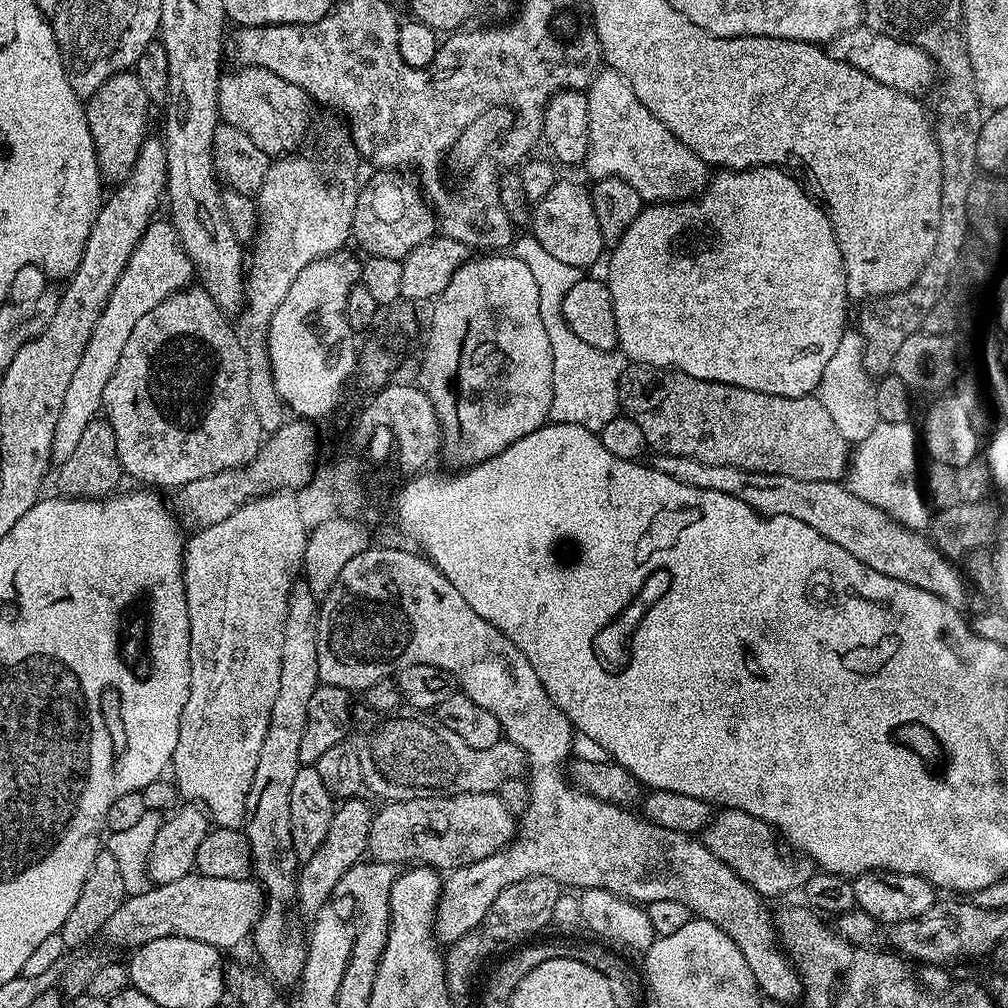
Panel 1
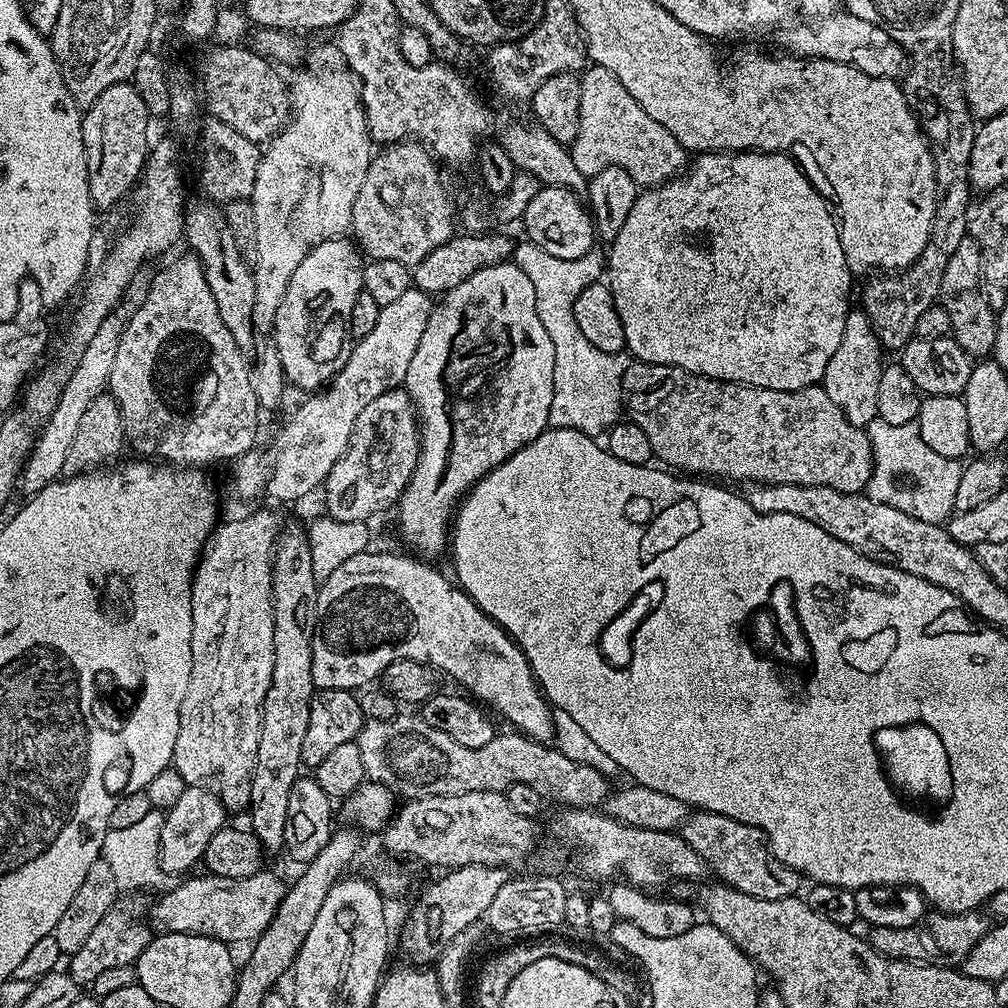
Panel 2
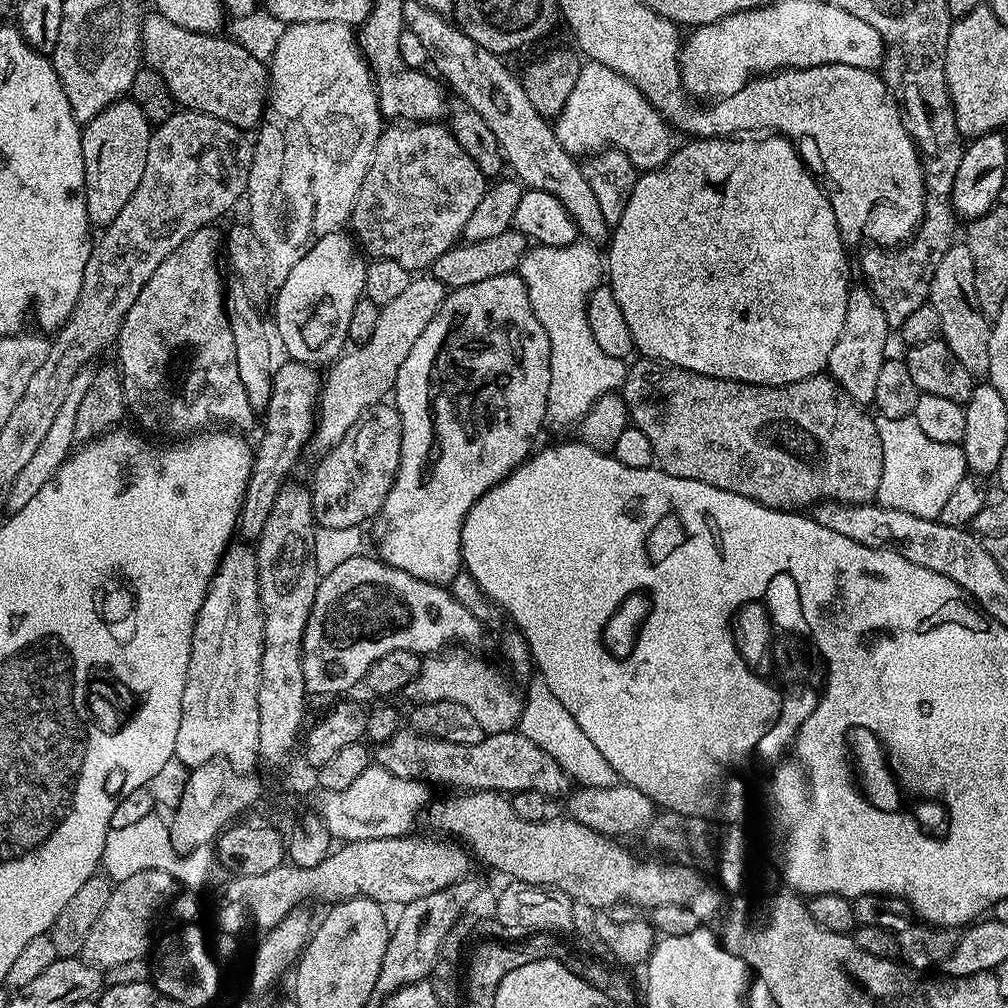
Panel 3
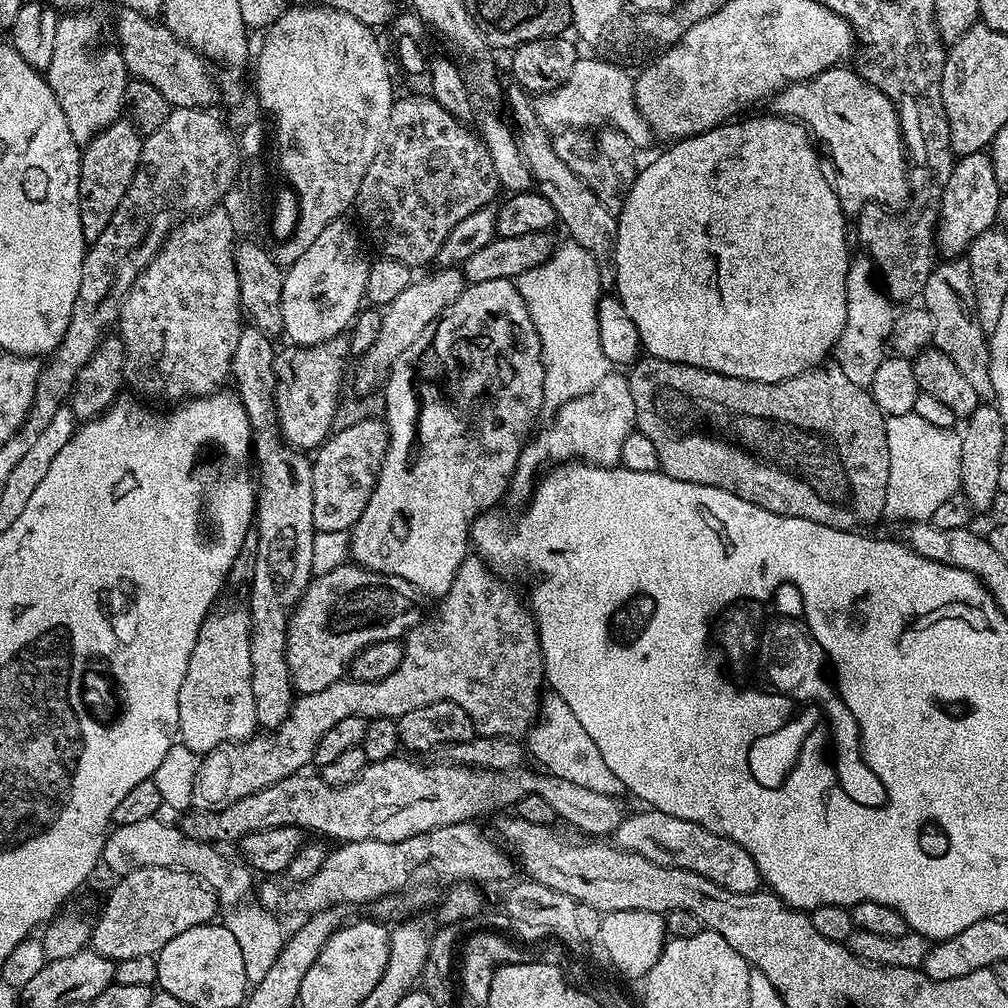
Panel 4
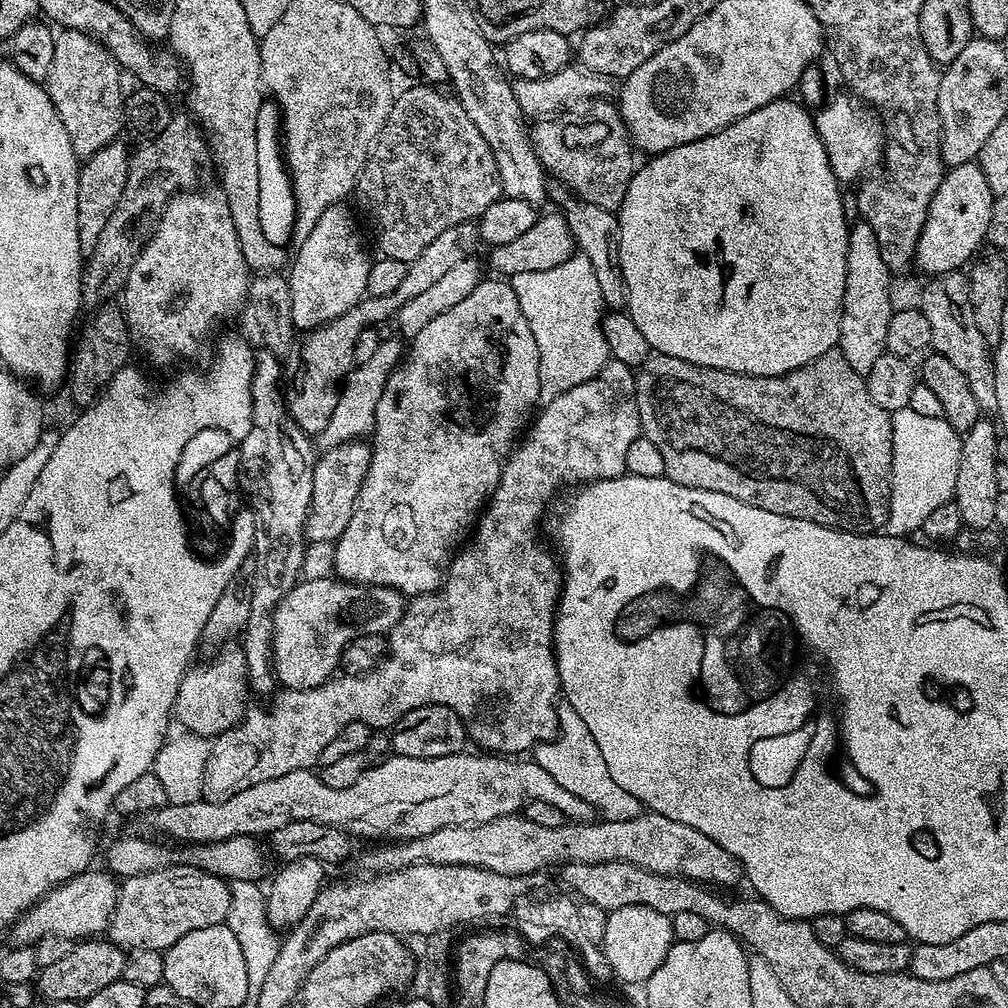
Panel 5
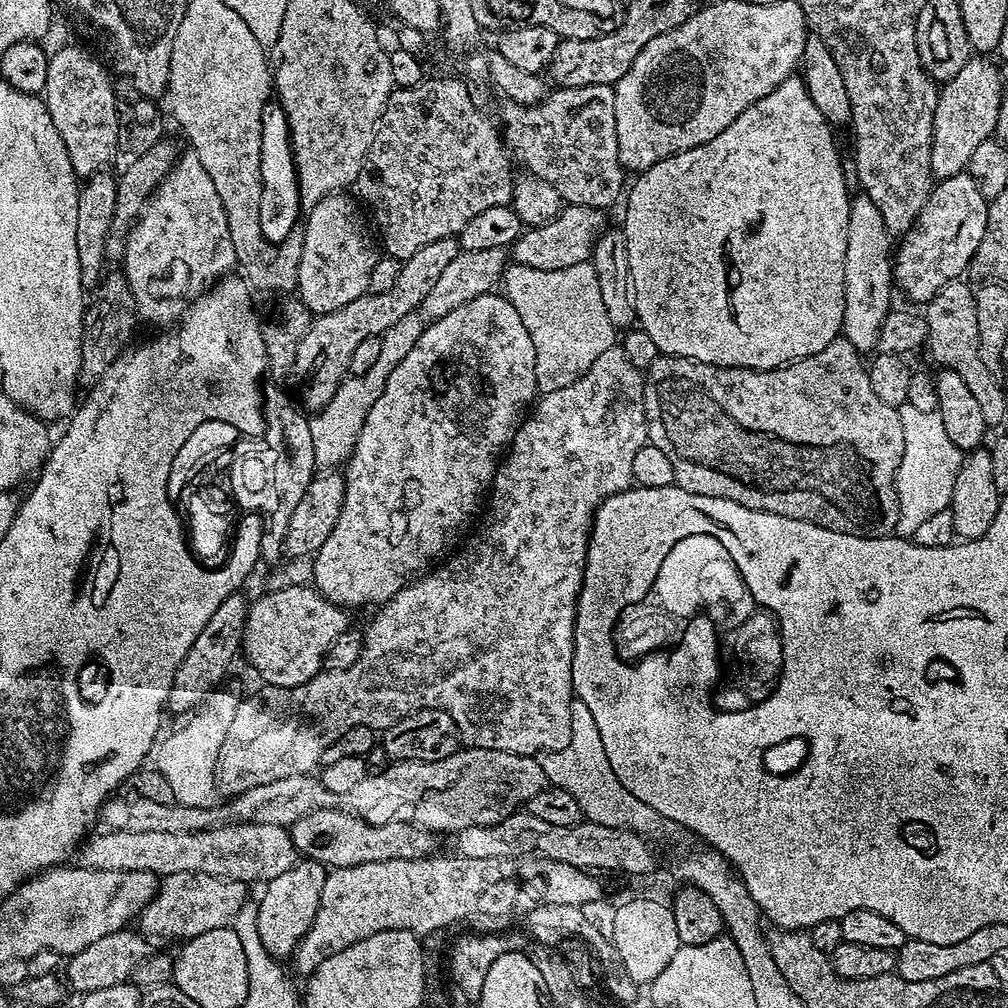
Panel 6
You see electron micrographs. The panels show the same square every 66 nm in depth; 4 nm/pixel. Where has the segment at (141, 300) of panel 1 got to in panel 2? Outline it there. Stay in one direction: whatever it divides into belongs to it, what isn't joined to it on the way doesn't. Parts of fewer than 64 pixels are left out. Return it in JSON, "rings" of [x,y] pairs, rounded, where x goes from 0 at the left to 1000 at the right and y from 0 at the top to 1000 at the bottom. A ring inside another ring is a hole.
{"rings":[[[118,309],[110,310],[97,325],[97,331],[85,343],[81,350],[81,356],[77,358],[77,367],[69,371],[69,379],[65,379],[65,387],[62,387],[62,395],[58,395],[58,403],[54,403],[54,411],[50,411],[47,421],[36,434],[36,440],[32,443],[32,451],[24,460],[22,473],[19,475],[18,484],[25,489],[25,493],[31,494],[37,488],[43,486],[47,480],[55,480],[61,475],[63,468],[65,450],[69,450],[69,441],[73,439],[73,434],[77,427],[81,411],[85,403],[93,395],[104,392],[109,375],[109,367],[113,364],[113,351],[117,351],[117,339],[125,320],[124,314]]]}

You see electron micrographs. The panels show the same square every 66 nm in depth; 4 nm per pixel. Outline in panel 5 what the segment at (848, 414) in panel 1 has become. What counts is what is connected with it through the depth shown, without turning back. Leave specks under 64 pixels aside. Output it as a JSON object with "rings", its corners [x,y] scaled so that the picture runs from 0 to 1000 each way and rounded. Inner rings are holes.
{"rings":[[[856,220],[846,221],[841,231],[841,251],[839,252],[839,288],[835,304],[835,319],[833,320],[833,339],[831,348],[843,359],[843,363],[853,373],[860,374],[861,368],[871,359],[871,355],[879,348],[879,327],[883,324],[883,315],[887,309],[885,302],[885,278],[879,260],[875,260],[875,248],[871,246],[871,236],[867,236],[867,228]]]}

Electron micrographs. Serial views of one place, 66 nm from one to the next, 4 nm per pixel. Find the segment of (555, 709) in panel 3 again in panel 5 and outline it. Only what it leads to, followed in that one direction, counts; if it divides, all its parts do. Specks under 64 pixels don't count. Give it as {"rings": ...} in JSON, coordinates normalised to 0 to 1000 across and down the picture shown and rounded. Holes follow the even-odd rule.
{"rings":[[[560,700],[555,703],[556,724],[551,734],[542,738],[534,738],[527,743],[527,753],[532,755],[554,780],[565,784],[565,788],[571,788],[577,792],[577,796],[585,796],[585,800],[600,813],[624,813],[634,810],[637,800],[629,788],[621,788],[609,772],[605,772],[605,764],[601,764],[601,756],[597,756],[597,744],[589,734],[589,728],[581,724],[581,716],[573,712],[573,704]]]}

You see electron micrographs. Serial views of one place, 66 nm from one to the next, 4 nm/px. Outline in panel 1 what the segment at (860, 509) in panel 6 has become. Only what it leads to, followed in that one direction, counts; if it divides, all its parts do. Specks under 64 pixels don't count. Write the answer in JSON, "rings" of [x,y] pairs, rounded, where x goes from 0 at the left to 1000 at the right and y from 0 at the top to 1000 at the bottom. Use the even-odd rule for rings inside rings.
{"rings":[[[627,359],[615,373],[615,403],[618,412],[633,419],[644,445],[655,450],[680,452],[708,462],[728,462],[741,468],[771,468],[797,476],[836,477],[843,459],[841,438],[831,431],[823,411],[819,411],[819,403],[809,392],[776,395]]]}

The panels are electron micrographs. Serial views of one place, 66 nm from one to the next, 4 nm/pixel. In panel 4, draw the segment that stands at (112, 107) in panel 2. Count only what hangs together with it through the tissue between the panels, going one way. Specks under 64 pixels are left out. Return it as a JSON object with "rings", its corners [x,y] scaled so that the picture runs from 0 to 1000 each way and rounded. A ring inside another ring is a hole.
{"rings":[[[127,117],[114,119],[89,142],[82,144],[77,181],[77,208],[81,216],[84,239],[95,238],[97,232],[105,228],[105,220],[113,216],[113,208],[117,208],[117,200],[121,200],[125,188],[129,188],[129,181],[137,169],[142,144],[139,128]]]}

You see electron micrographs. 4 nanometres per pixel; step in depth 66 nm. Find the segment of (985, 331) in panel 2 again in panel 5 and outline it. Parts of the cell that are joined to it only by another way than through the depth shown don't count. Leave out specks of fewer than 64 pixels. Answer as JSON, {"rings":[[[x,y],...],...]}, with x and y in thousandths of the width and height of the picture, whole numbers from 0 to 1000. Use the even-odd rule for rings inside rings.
{"rings":[[[955,269],[939,270],[934,274],[924,275],[920,281],[911,299],[911,305],[923,318],[924,344],[932,352],[942,355],[942,359],[946,359],[946,363],[954,367],[958,379],[962,379],[962,387],[970,399],[973,410],[990,410],[990,383],[986,383],[986,357],[982,352],[982,342],[976,338],[974,327],[970,327],[970,322],[966,320],[966,304],[962,296],[959,273]]]}

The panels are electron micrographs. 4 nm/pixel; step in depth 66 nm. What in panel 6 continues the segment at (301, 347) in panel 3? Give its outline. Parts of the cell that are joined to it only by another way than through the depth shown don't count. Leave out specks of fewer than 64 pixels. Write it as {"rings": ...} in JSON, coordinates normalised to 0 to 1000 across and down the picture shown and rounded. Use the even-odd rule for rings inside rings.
{"rings":[[[344,189],[329,190],[319,196],[315,204],[305,207],[300,222],[302,239],[294,285],[297,297],[311,312],[335,308],[364,290],[367,268],[371,268],[371,260],[375,256],[375,242],[370,227],[358,203],[345,193]]]}

